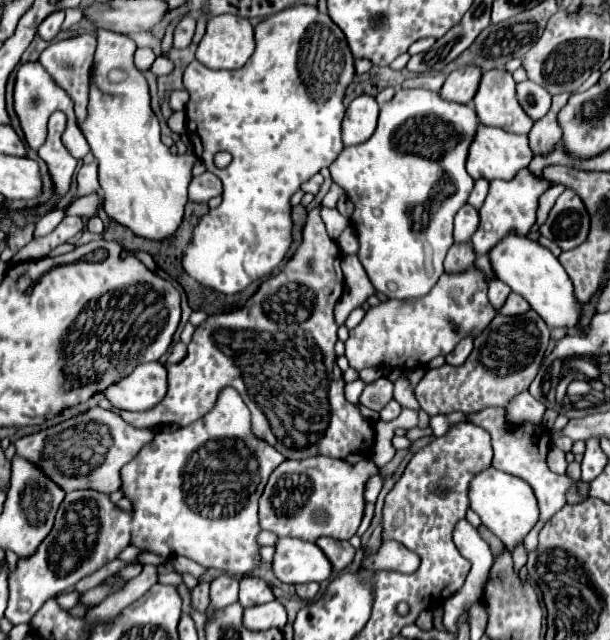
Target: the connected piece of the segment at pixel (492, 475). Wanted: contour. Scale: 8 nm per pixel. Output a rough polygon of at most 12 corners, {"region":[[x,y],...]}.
{"region":[[494,468],[474,478],[470,508],[510,554],[536,526],[530,484]]}

